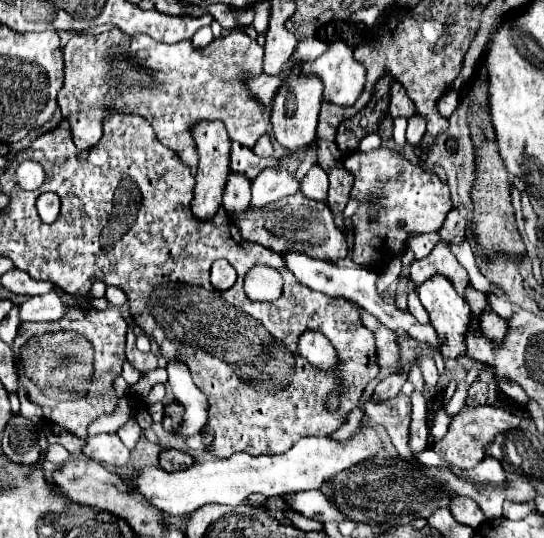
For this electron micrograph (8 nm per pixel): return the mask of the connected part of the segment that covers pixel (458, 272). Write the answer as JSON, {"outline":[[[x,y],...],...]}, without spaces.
{"outline":[[[439,241],[425,259],[415,261],[411,265],[411,279],[415,285],[421,285],[423,281],[427,281],[427,277],[431,277],[435,273],[447,277],[453,283],[453,287],[461,295],[465,295],[465,287],[469,285],[467,271],[459,265],[455,255],[449,251],[447,243],[443,243],[443,241]]]}

